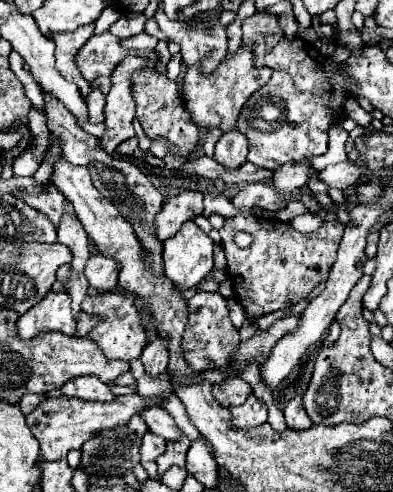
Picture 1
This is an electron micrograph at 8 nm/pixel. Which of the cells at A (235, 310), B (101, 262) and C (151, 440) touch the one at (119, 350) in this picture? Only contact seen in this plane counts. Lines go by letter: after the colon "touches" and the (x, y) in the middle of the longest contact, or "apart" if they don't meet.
A: apart
B: touches (108, 291)
C: apart

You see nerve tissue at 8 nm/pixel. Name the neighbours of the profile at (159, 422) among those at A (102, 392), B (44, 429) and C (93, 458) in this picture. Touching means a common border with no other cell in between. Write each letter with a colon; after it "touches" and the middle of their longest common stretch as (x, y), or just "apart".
A: apart
B: touches (147, 407)
C: touches (144, 422)

